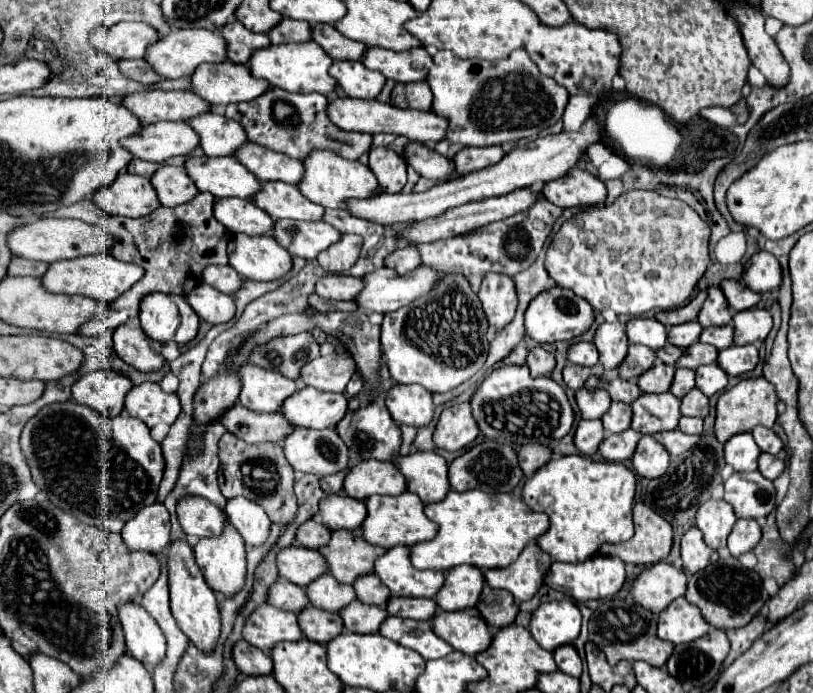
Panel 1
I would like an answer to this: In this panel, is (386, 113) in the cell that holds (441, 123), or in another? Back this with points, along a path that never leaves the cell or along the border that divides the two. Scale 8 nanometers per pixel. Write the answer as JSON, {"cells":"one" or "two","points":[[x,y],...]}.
{"cells":"one","points":[[413,125]]}

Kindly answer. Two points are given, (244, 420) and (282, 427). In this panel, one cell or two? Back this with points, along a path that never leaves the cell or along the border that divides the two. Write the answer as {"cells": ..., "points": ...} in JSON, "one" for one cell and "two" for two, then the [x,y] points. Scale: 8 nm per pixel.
{"cells":"one","points":[[264,422]]}

